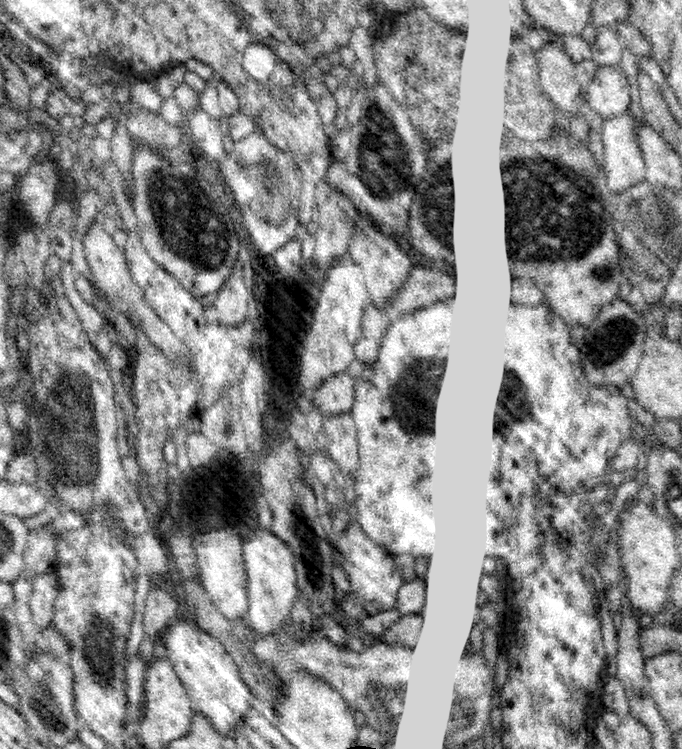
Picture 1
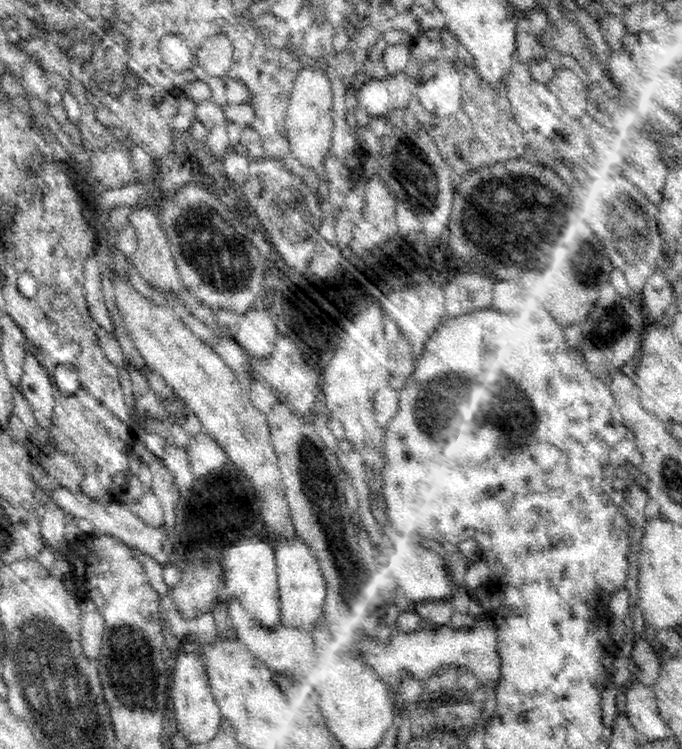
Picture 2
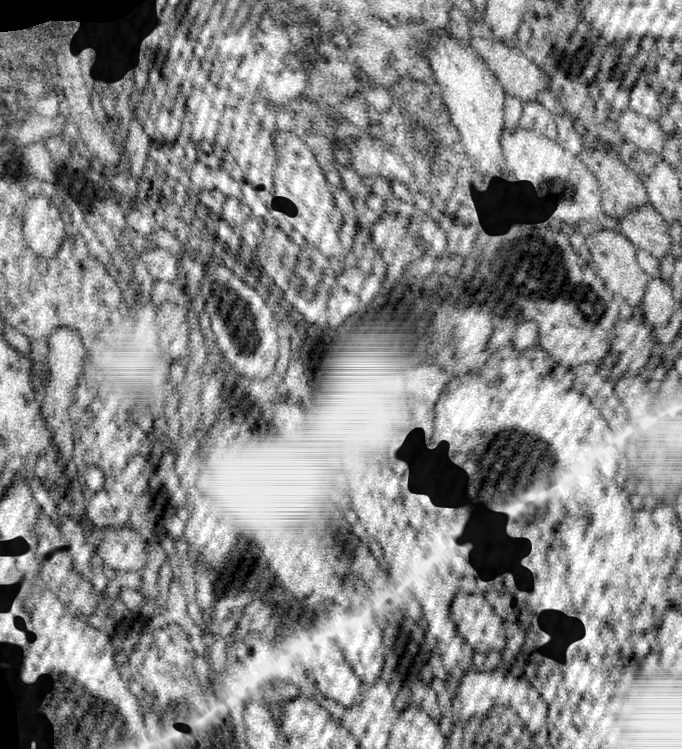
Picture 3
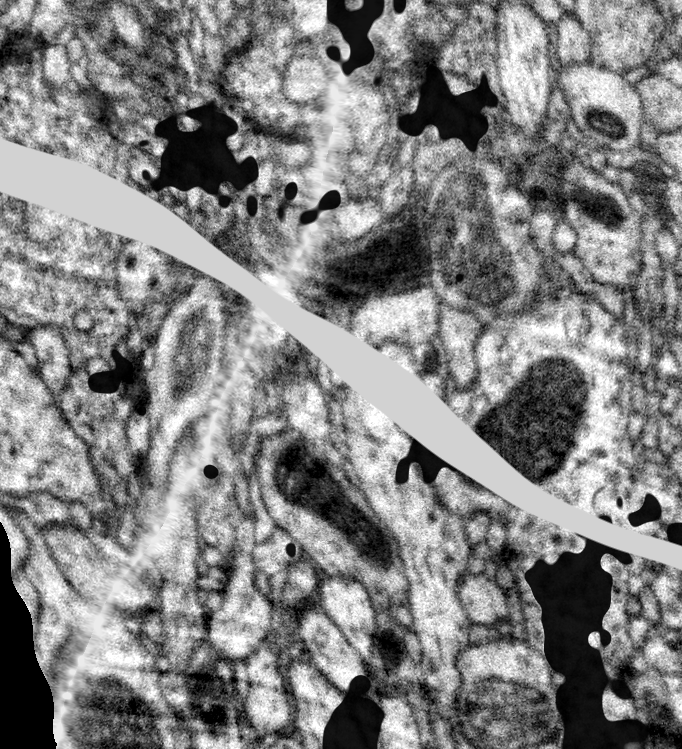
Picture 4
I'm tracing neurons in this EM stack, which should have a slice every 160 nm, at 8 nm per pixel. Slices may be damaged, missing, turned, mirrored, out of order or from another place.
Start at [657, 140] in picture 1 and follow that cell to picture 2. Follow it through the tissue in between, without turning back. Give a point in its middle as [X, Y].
[646, 170]

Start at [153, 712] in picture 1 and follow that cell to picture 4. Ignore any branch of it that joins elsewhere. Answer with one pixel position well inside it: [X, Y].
[268, 706]

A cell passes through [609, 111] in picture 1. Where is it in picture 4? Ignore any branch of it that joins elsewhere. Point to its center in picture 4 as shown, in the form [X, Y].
[574, 43]

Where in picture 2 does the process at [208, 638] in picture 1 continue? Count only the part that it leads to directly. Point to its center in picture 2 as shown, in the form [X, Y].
[246, 691]

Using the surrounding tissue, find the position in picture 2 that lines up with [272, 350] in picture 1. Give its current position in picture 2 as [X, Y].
[295, 360]

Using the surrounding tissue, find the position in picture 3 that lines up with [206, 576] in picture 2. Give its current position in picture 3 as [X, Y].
[239, 638]

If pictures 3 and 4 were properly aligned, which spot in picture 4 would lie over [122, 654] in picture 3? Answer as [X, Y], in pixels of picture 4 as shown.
[125, 615]

